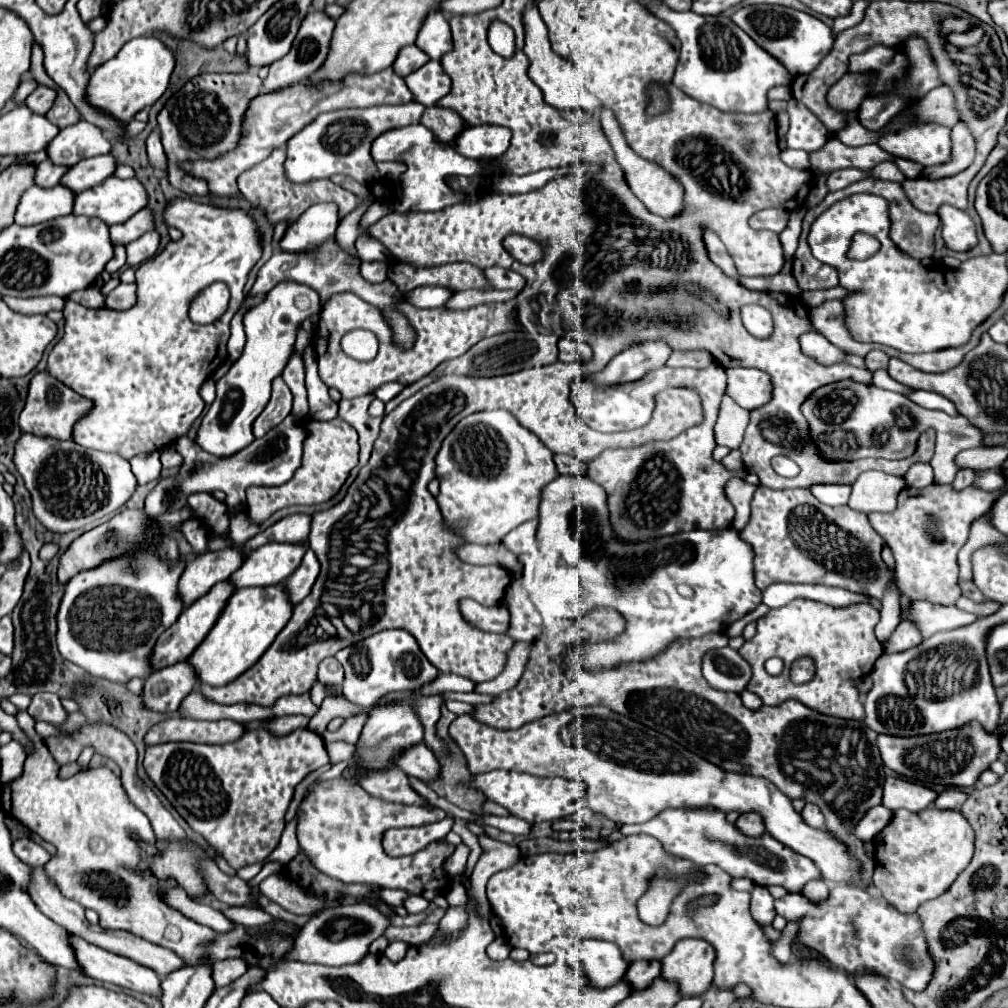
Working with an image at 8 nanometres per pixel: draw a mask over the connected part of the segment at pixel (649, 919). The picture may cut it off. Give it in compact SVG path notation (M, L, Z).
M657 878L653 882L649 894L645 894L639 900L639 918L649 926L663 924L667 918L667 912L669 912L669 904L679 888L681 888L679 878L671 878L671 880Z

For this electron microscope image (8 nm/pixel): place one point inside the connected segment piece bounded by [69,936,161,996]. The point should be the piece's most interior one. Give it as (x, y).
(94, 961)

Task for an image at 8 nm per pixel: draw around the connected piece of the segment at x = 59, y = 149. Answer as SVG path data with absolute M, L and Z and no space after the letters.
M81 120L61 130L49 144L47 152L55 164L75 166L79 160L93 158L99 154L109 154L111 142L103 136L101 128Z

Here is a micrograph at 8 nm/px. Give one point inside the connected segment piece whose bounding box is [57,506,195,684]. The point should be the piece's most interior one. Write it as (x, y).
(110, 617)

